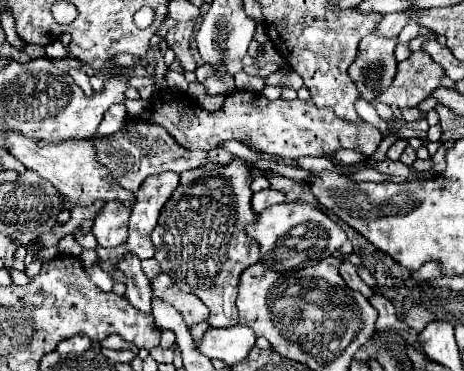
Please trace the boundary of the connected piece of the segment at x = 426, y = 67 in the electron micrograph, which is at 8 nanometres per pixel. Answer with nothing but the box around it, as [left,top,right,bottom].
[377,51,445,107]

